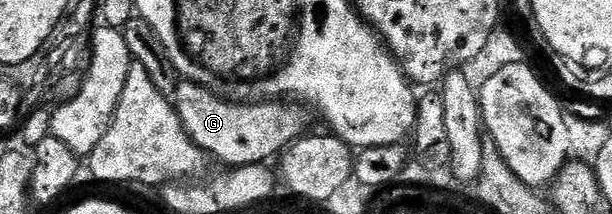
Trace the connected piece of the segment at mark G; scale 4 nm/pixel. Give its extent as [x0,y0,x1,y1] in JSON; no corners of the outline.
[174,81,312,167]

